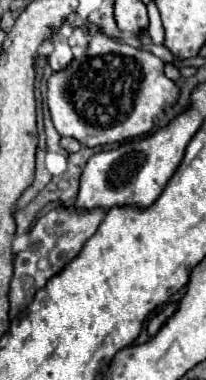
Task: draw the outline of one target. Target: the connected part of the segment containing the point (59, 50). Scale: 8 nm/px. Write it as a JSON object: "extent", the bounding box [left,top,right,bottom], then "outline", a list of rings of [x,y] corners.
{"extent":[49,30,73,72],"outline":[[[57,30],[49,36],[49,40],[53,42],[53,52],[51,52],[51,56],[49,56],[49,66],[57,72],[57,70],[63,70],[71,60],[73,60],[73,54],[71,54],[71,48],[69,48],[69,44],[67,42],[61,42],[59,40],[59,34],[57,34]]]}

